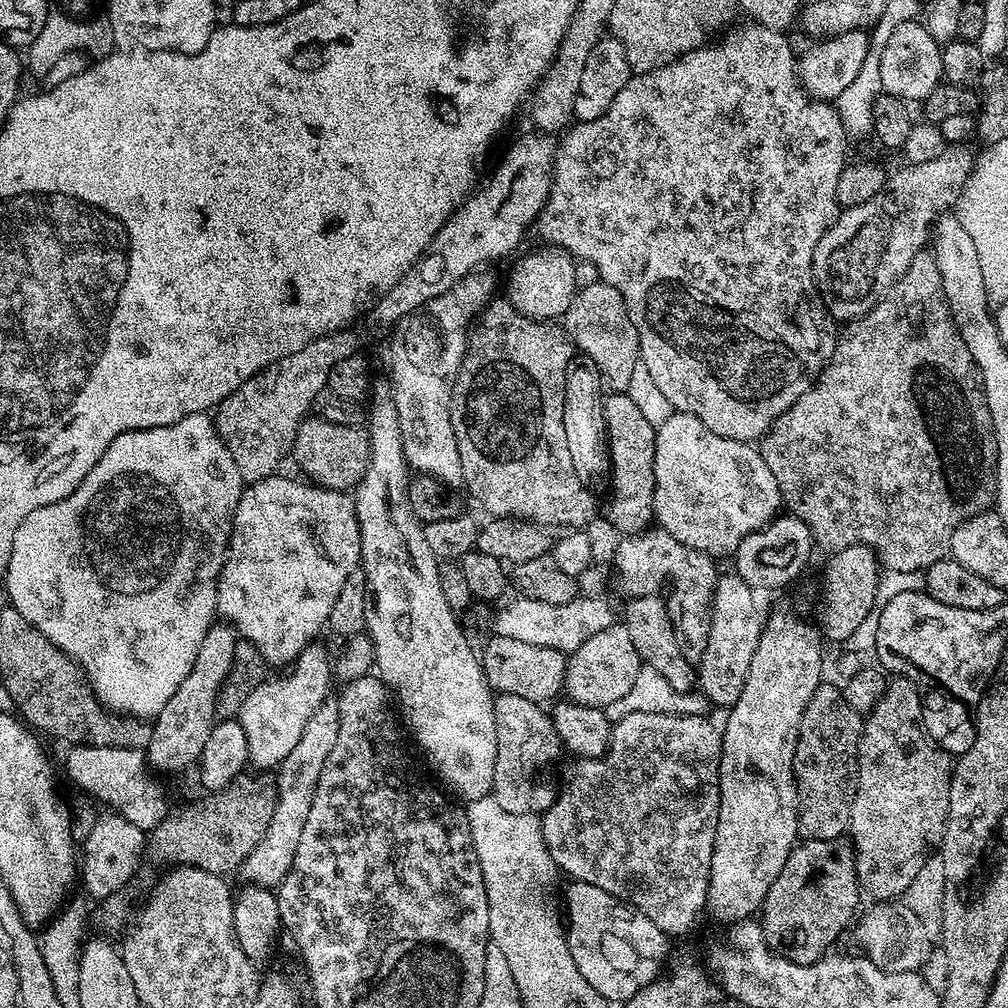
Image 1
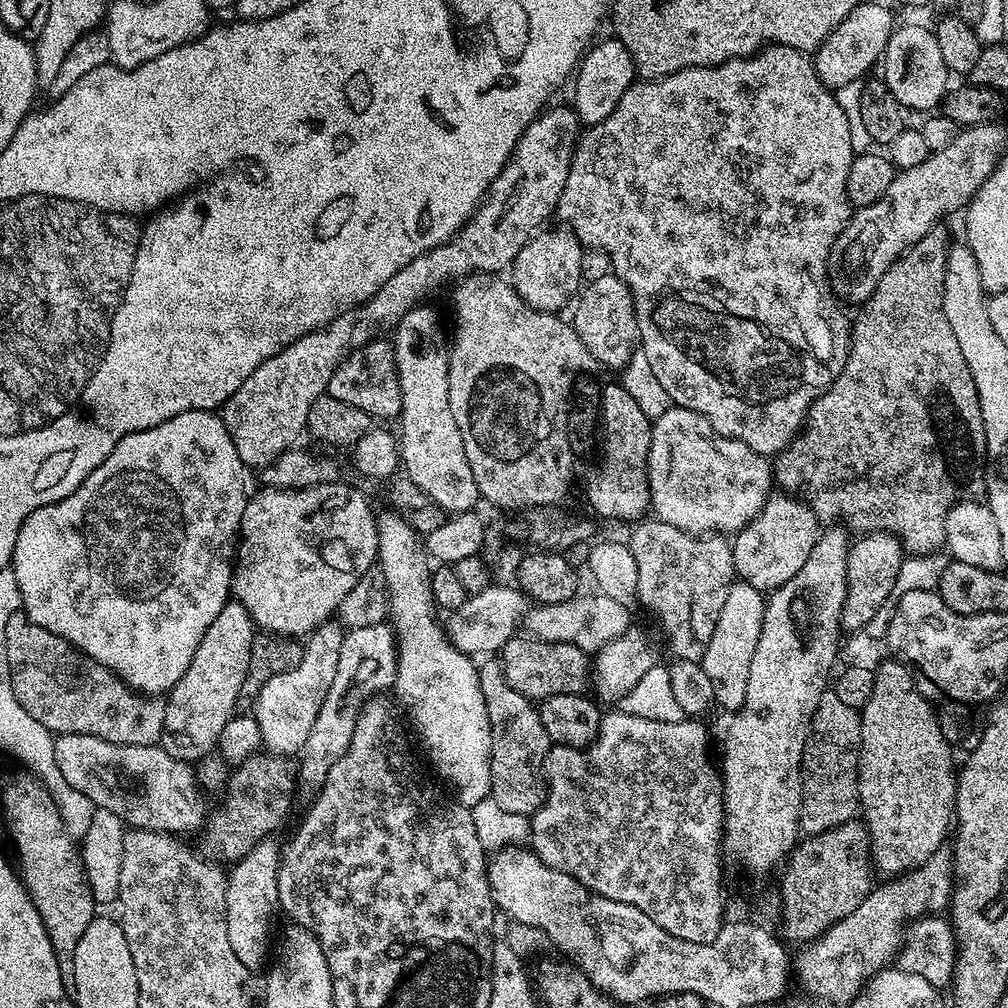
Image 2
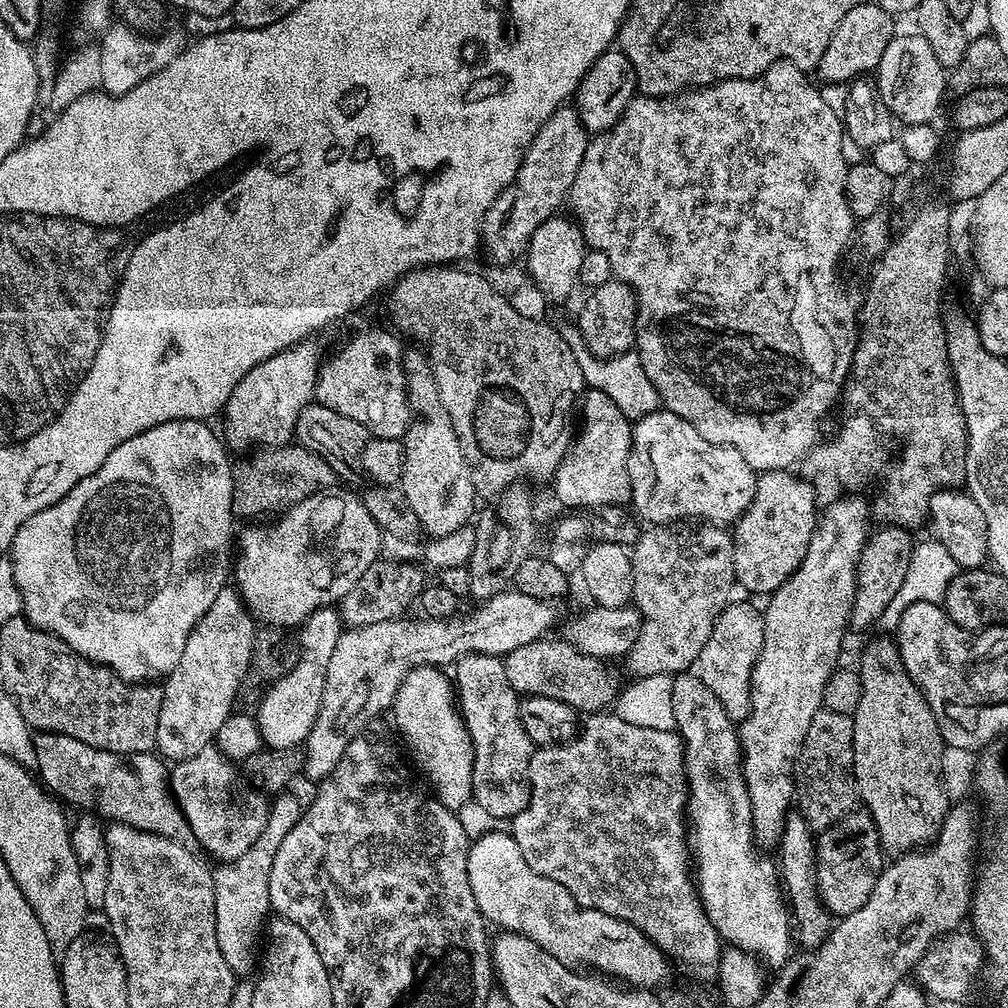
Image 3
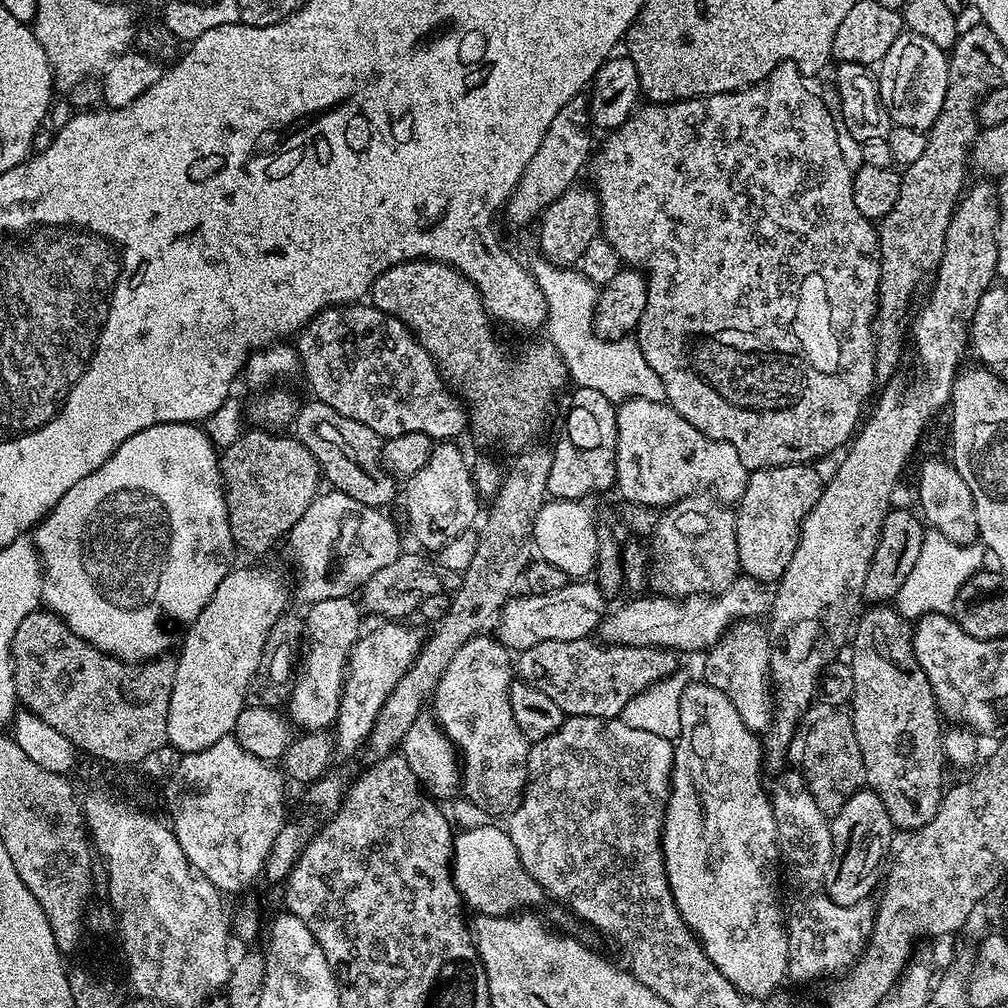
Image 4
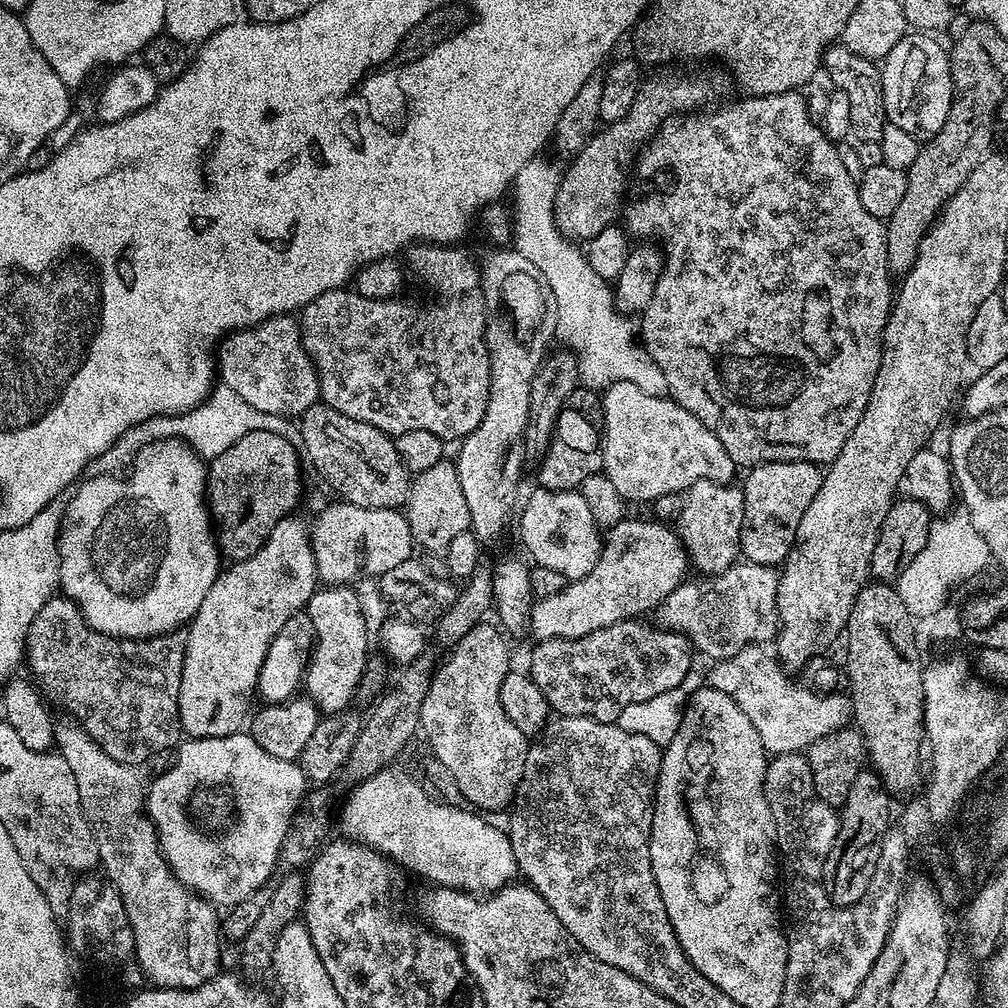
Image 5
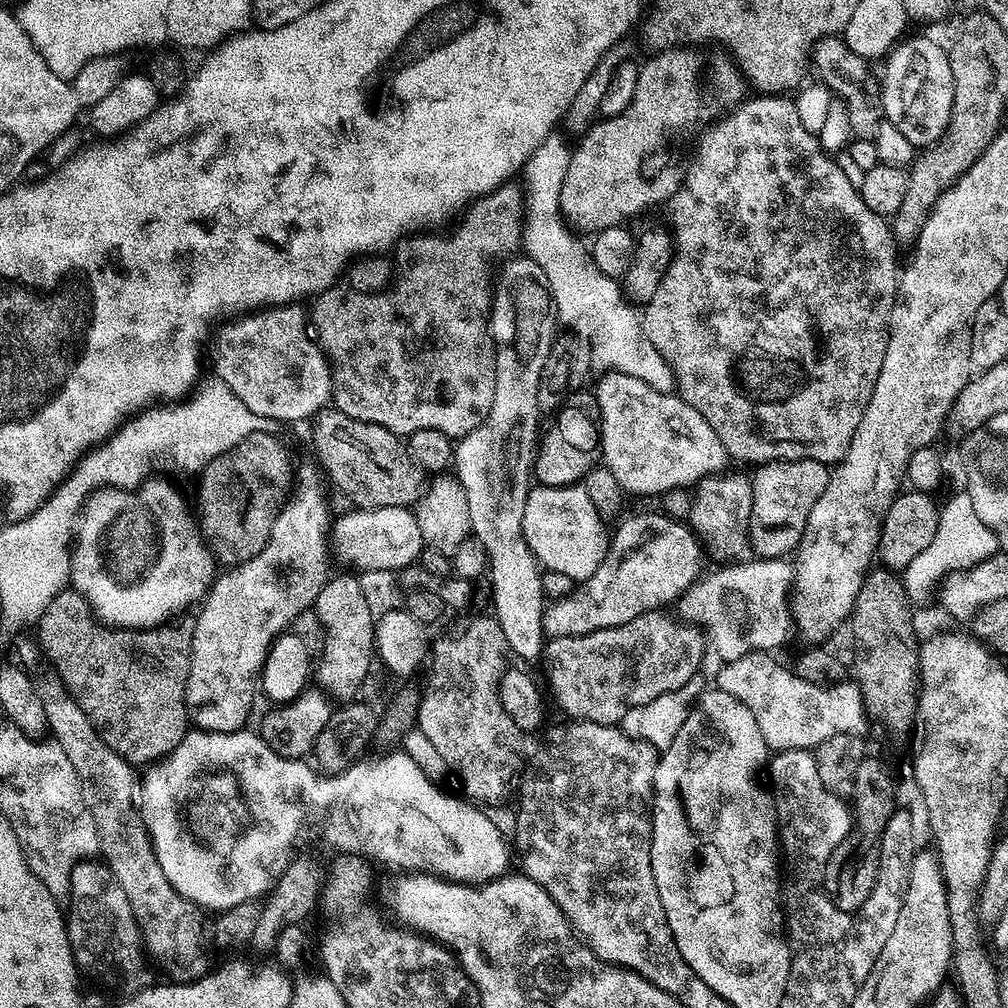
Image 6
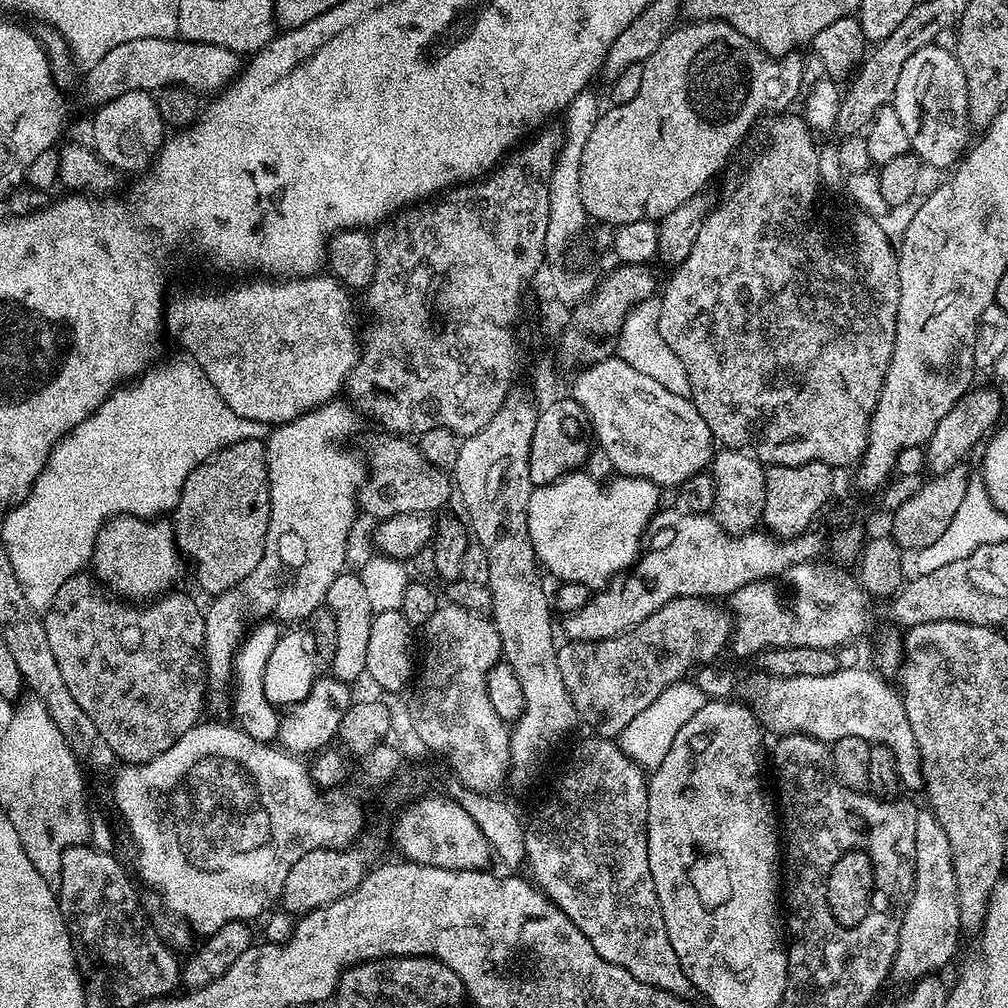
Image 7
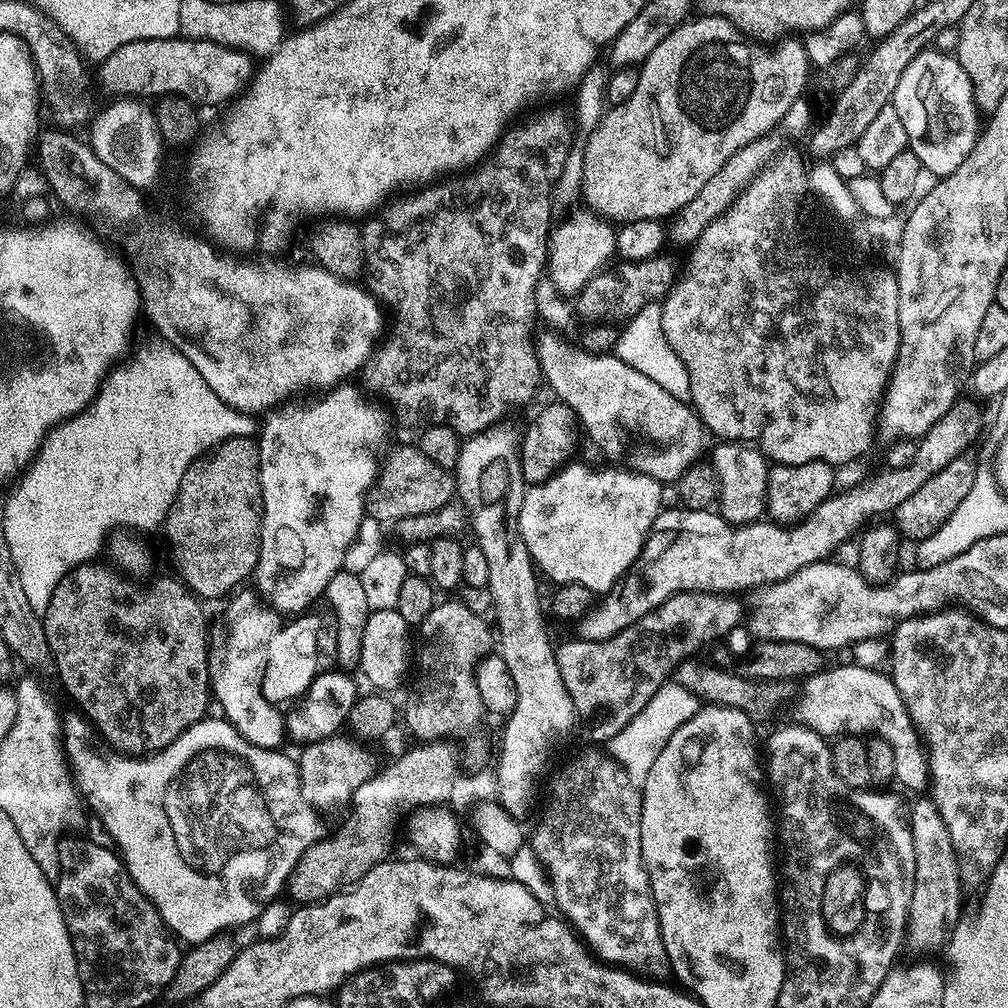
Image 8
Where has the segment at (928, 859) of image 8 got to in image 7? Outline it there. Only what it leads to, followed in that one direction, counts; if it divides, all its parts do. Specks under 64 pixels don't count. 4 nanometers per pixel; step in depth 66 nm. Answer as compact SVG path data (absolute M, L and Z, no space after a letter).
M920 810L917 814L912 863L912 893L909 894L908 905L900 916L898 946L892 958L890 972L900 980L916 982L929 974L936 974L939 968L946 967L948 959L956 952L956 883L950 844L946 842L946 832L930 810Z

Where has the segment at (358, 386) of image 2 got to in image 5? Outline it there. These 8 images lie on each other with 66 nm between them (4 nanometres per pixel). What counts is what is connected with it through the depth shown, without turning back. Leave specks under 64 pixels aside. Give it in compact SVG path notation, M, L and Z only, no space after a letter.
M417 242L407 249L407 271L436 295L436 301L425 308L407 304L404 298L371 300L343 287L314 298L302 309L298 316L300 337L316 362L323 403L393 438L410 430L467 434L479 426L486 414L492 381L488 343L484 340L486 309L477 261L472 261L471 254L460 247L464 246Z

